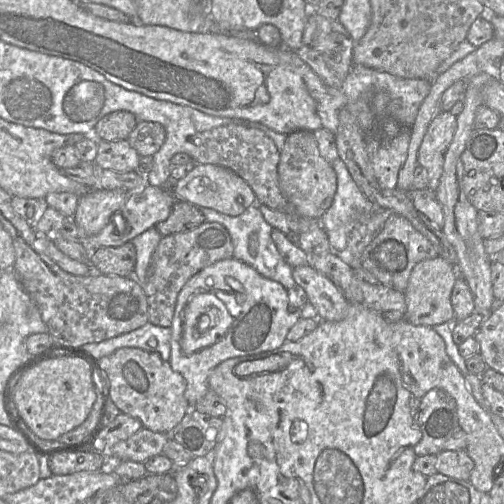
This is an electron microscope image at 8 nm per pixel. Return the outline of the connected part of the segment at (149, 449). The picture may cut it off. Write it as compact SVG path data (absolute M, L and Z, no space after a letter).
M145 427L128 439L116 443L106 457L117 457L122 461L144 463L151 457L160 455L171 435L153 432Z

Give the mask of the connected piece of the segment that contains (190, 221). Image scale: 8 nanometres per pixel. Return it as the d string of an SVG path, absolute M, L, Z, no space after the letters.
M176 199L169 217L165 221L157 223L155 227L164 237L192 230L205 221L201 207Z

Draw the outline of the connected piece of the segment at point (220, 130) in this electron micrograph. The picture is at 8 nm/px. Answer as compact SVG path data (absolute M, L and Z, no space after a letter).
M236 122L198 132L191 141L196 146L196 157L192 158L193 161L199 164L215 164L232 170L252 188L259 204L294 214L279 186L278 164L281 152L263 131L246 123Z

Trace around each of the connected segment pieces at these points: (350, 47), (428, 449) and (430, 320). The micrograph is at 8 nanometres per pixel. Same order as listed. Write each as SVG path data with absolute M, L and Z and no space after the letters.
M310 12L302 37L302 44L296 52L321 80L329 87L340 88L346 79L353 63L355 42L338 20L331 20Z
M434 388L422 398L413 420L422 433L421 440L414 446L416 456L435 454L444 450L444 445L459 426L456 412L456 402L441 388Z
M441 256L416 264L404 291L407 307L405 319L415 326L433 327L445 322L453 324L455 320L451 294L457 277L455 268Z

